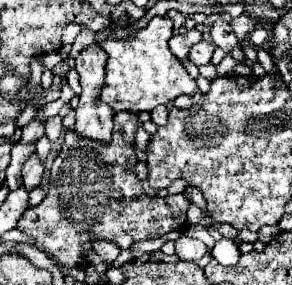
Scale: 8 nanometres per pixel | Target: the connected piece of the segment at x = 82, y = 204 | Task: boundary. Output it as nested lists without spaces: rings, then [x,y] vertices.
[[[118,112],[114,116],[110,144],[80,138],[74,130],[66,130],[64,146],[50,170],[46,198],[40,206],[26,208],[16,228],[32,236],[36,248],[48,250],[68,268],[86,266],[88,250],[92,250],[90,240],[94,236],[118,244],[120,250],[128,250],[138,240],[152,240],[174,230],[184,230],[188,226],[188,196],[182,192],[166,198],[150,198],[144,194],[140,180],[134,174],[138,162],[134,152],[134,132],[138,126],[138,116]]]

